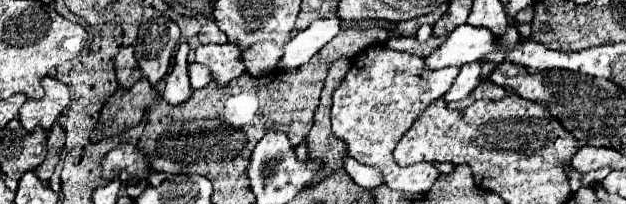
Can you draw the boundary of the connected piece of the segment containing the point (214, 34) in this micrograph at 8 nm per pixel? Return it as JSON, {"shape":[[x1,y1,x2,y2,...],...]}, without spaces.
{"shape":[[212,18,202,26,202,30,198,34,198,40,202,44,226,44,228,42,226,34,216,26,216,22]]}

